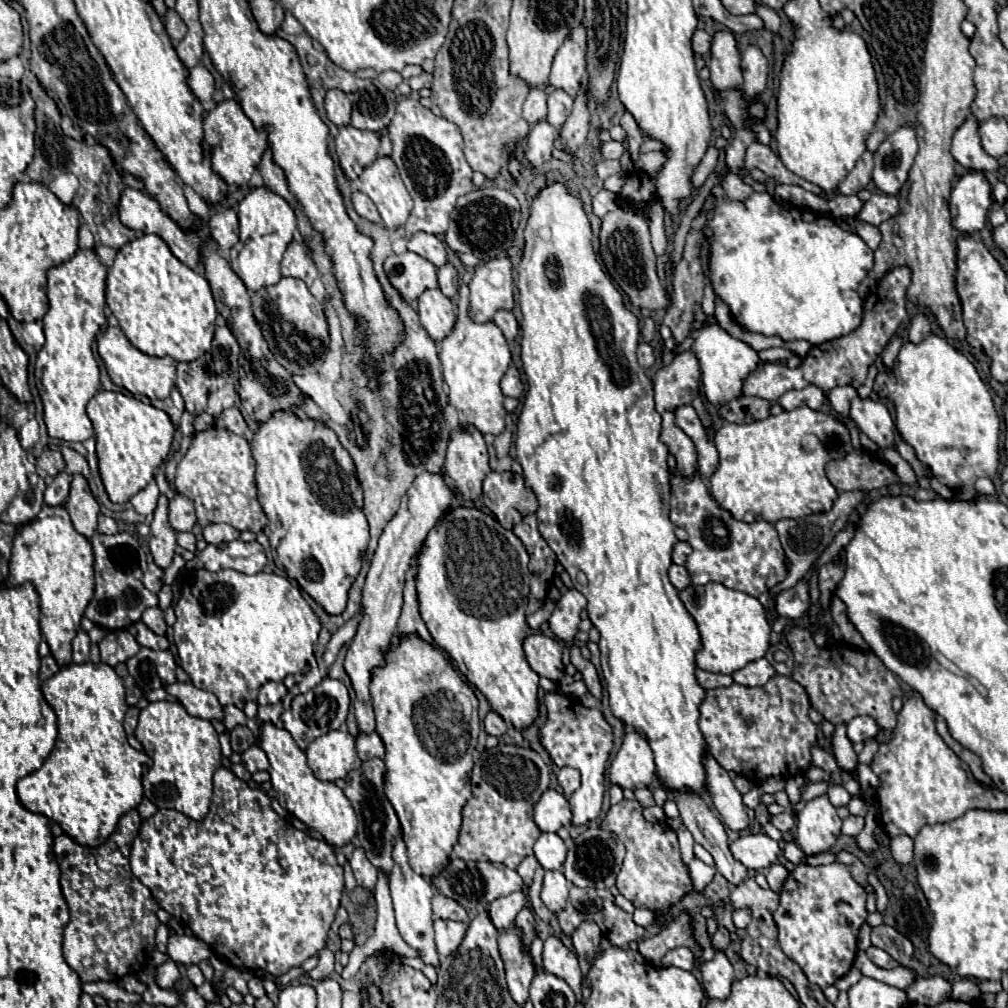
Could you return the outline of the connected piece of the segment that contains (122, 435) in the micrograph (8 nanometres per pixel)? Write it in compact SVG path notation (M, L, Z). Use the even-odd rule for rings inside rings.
M99 390L89 400L87 416L91 418L95 428L99 474L103 486L111 502L125 504L153 480L155 470L169 456L175 428L163 410L151 404L143 404L133 396L107 390Z

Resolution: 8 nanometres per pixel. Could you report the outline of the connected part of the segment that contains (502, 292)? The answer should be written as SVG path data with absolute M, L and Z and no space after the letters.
M493 258L489 262L481 262L475 268L473 280L469 282L471 294L469 294L469 316L477 324L491 322L497 310L513 312L515 300L513 300L513 266L509 258Z

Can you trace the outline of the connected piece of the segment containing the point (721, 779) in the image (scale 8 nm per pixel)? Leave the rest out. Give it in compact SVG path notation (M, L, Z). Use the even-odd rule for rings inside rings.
M707 754L703 764L705 764L705 772L707 772L707 786L711 792L711 800L713 800L713 806L717 808L717 812L721 814L723 824L729 830L743 832L749 826L749 816L747 816L747 808L743 804L741 792L735 788L729 774L723 768L719 768L719 764L715 762L715 758L711 754Z

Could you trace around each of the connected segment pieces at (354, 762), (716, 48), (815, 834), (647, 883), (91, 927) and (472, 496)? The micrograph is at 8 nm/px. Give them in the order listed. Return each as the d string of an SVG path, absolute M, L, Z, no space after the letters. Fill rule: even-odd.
M327 732L325 736L313 740L305 752L311 770L319 780L333 782L337 778L345 778L351 770L361 766L355 752L355 738L349 732Z
M729 30L717 32L711 44L711 84L715 92L741 90L743 74L741 74L741 56L735 44L735 38Z
M827 794L809 800L797 816L797 842L807 856L829 850L839 832L841 818L837 816L837 808L829 802Z
M621 800L619 804L611 806L601 828L613 832L627 848L625 862L617 876L619 892L629 898L637 908L651 908L663 910L677 904L685 894L691 892L691 880L687 868L681 864L677 834L667 824L651 824L643 816L643 806L639 802Z
M131 810L119 820L117 830L107 838L107 842L97 848L79 846L75 840L71 840L65 834L55 838L53 852L61 868L61 890L71 912L71 922L65 926L65 934L63 934L63 956L67 964L79 974L81 982L99 982L99 980L117 982L119 976L137 974L145 966L151 954L149 948L151 942L155 950L155 930L159 926L155 914L159 910L159 904L155 902L151 892L135 878L129 866L129 852L135 836L139 834L139 826L141 826L141 816L137 810Z
M463 428L451 434L445 474L455 482L465 500L477 500L481 496L481 484L489 472L491 468L483 436L477 430L467 434Z

